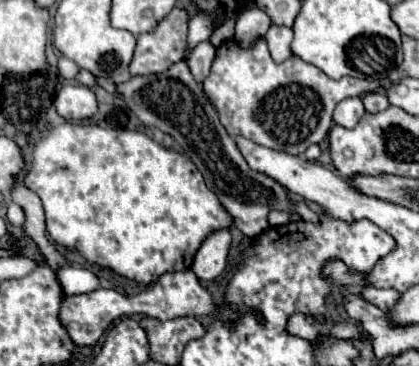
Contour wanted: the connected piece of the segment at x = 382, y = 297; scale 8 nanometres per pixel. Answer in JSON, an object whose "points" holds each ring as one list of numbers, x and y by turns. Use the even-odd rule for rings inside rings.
{"points":[[367,286,367,288,363,290,363,298,365,298,367,302,375,304,375,306,381,308,381,310,391,310,391,308,397,304,397,300,401,298,401,294,399,294,397,290,393,290,393,288,381,290,381,288]]}

